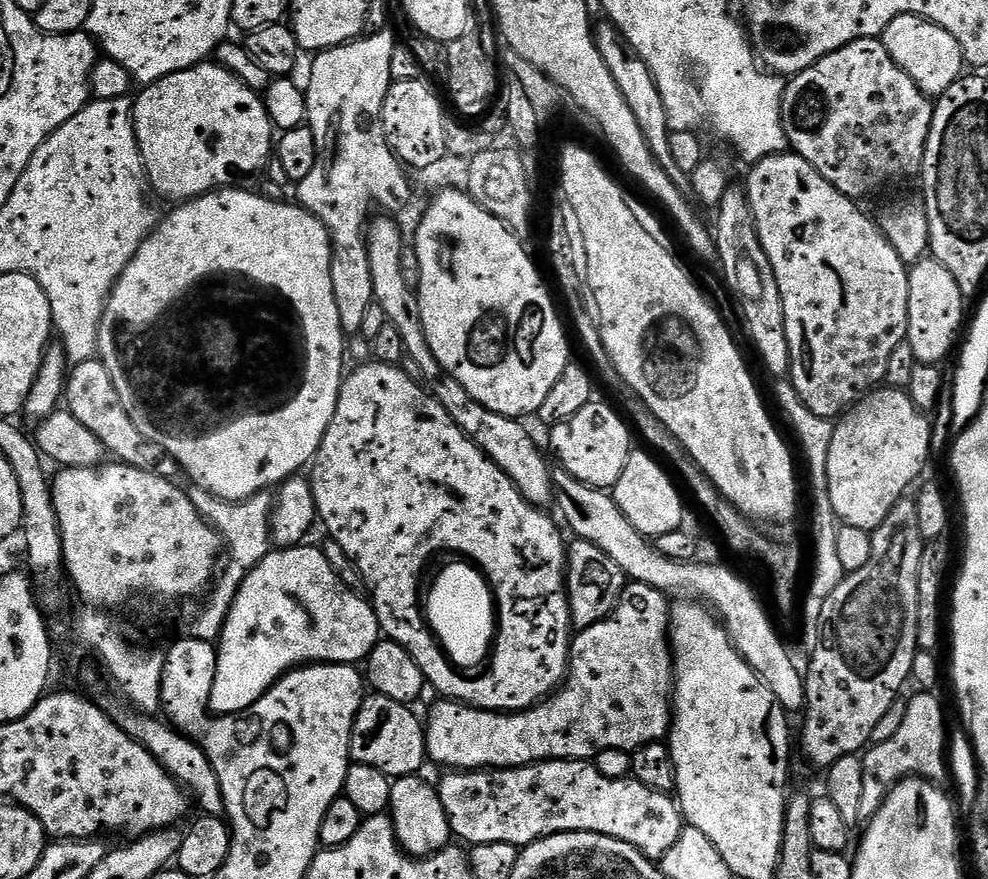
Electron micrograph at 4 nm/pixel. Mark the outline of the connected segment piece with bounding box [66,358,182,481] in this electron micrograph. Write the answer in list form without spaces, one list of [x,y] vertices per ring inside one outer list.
[[[100,359],[87,360],[71,369],[66,381],[66,411],[74,414],[74,418],[78,418],[78,422],[82,422],[82,426],[86,426],[86,430],[90,430],[90,434],[102,442],[105,453],[119,463],[153,472],[170,481],[175,481],[176,475],[181,475],[182,469],[175,458],[156,444],[151,444],[142,430],[130,422],[130,416],[118,398],[118,390],[114,390],[114,382],[110,382],[110,374]]]

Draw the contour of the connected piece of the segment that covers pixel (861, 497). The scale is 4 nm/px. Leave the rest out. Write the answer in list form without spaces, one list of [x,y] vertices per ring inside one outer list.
[[[881,387],[879,390],[873,390],[864,397],[863,400],[852,405],[847,412],[839,417],[838,423],[832,430],[832,441],[830,442],[830,454],[828,455],[828,497],[832,503],[832,508],[836,512],[836,519],[841,525],[849,524],[858,530],[866,530],[873,533],[882,522],[886,522],[886,514],[894,510],[894,506],[902,499],[905,499],[908,487],[920,476],[920,471],[924,468],[924,463],[928,460],[928,451],[932,448],[932,428],[928,425],[929,417],[918,411],[914,402],[908,397],[907,391],[899,388]]]

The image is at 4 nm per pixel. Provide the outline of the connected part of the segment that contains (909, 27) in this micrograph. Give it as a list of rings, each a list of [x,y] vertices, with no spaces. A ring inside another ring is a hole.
[[[921,16],[894,18],[894,22],[886,26],[882,39],[890,58],[894,58],[897,66],[906,74],[910,74],[910,78],[914,78],[916,85],[929,98],[943,96],[965,71],[962,46],[958,46],[958,42],[954,42],[954,38],[950,38],[950,34],[942,30],[942,26],[931,24]]]

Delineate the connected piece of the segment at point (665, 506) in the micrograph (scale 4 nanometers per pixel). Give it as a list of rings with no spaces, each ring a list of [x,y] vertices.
[[[651,451],[648,452],[629,452],[628,461],[622,470],[622,478],[618,478],[614,489],[614,499],[622,514],[630,518],[630,522],[641,534],[655,538],[662,534],[670,534],[685,523],[684,504],[680,501],[680,492],[676,489],[675,482],[668,477],[669,469],[664,469],[659,464],[661,461]]]

